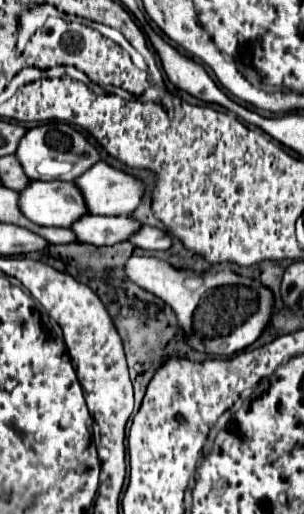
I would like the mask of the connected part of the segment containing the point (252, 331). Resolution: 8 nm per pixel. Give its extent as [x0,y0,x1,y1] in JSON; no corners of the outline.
[122,257,272,357]

